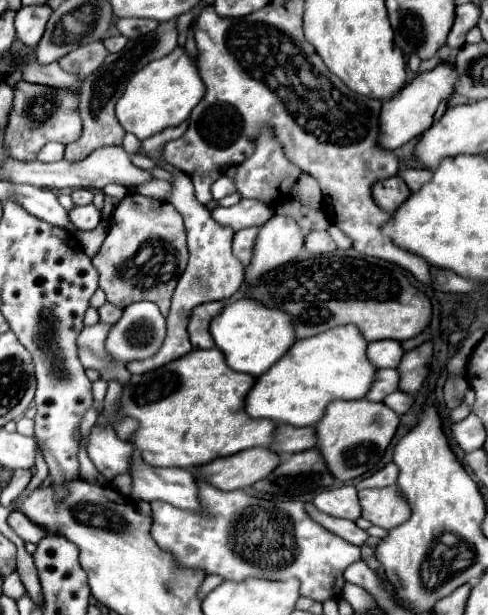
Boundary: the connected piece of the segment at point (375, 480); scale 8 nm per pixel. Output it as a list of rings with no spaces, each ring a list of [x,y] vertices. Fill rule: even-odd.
[[[388,463],[386,467],[376,471],[368,479],[362,479],[356,487],[358,489],[366,489],[366,487],[378,487],[378,489],[380,487],[390,487],[390,485],[396,485],[396,477],[398,477],[398,467],[394,463]]]

